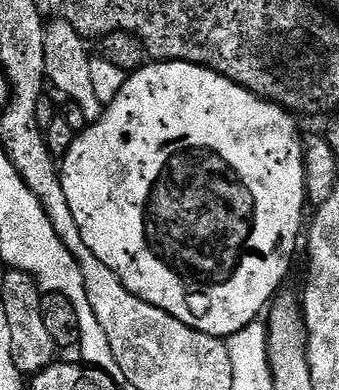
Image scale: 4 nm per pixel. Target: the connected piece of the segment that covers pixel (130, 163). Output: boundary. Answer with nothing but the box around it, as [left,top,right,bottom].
[59,61,307,337]

